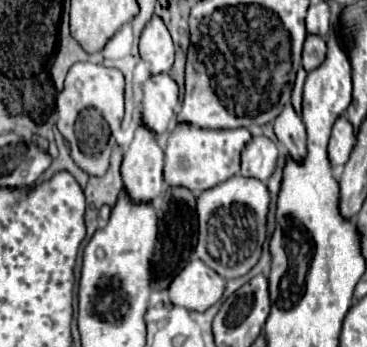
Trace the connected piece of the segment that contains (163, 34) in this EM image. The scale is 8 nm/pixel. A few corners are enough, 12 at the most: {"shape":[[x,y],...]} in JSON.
{"shape":[[157,16],[141,34],[151,74],[169,74],[173,42]]}

